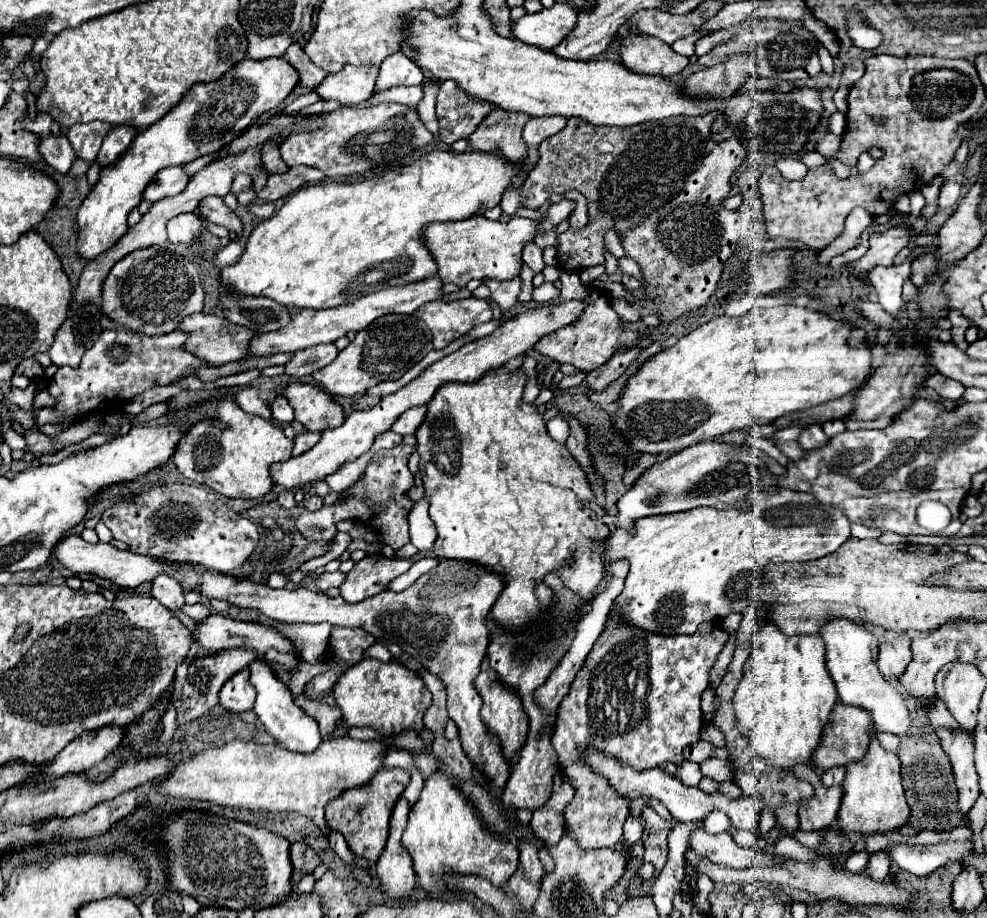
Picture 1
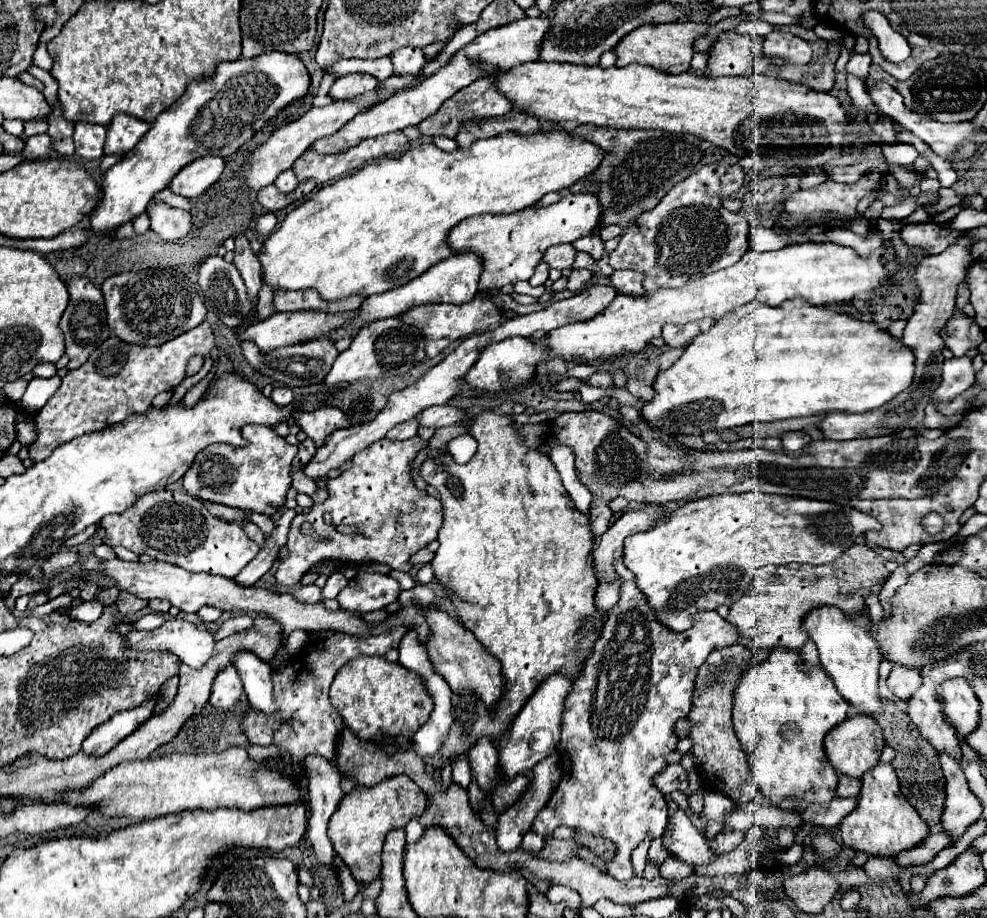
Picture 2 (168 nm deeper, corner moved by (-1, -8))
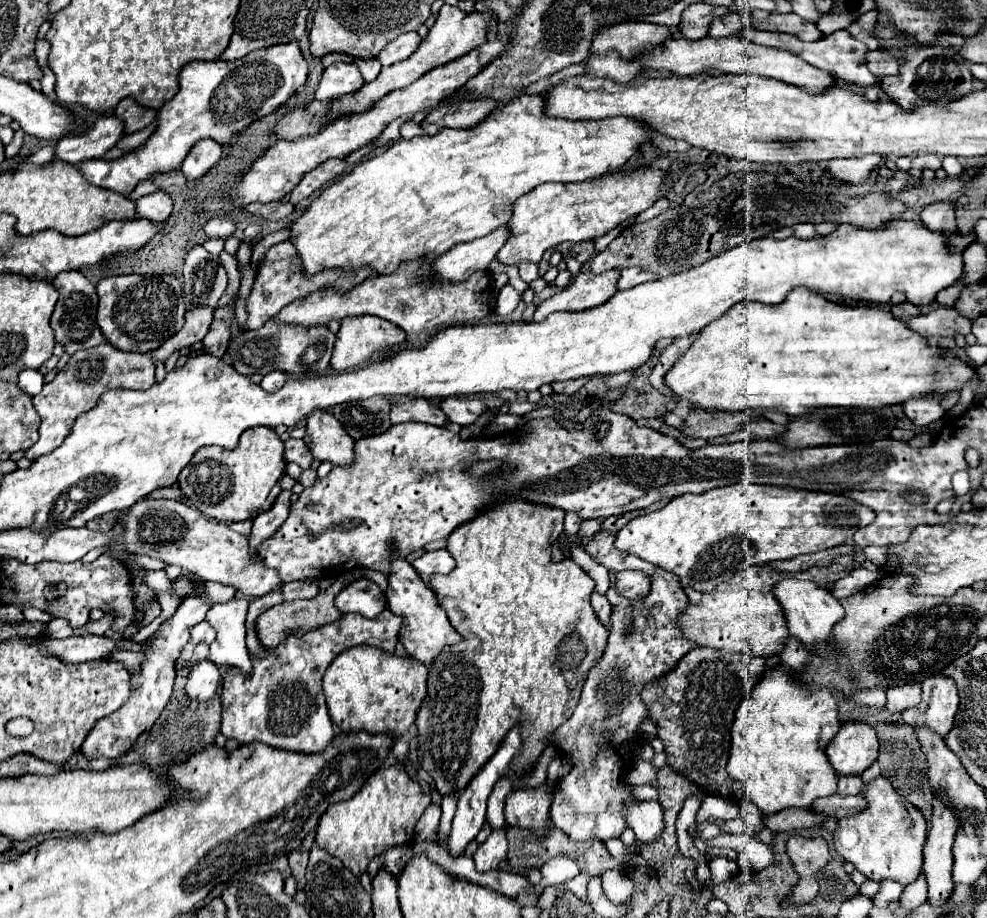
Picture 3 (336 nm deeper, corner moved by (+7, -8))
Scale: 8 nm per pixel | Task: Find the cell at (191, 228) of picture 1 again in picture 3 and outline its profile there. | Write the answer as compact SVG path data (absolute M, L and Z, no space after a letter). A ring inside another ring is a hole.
M159 188L157 192L139 198L135 202L135 206L137 206L137 214L141 218L147 218L151 222L163 222L169 218L169 214L173 210L173 200L165 190Z

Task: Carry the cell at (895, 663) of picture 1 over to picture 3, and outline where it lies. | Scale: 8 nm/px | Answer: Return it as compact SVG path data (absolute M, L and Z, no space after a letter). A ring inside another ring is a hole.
M915 682L911 686L895 686L895 690L887 690L887 710L903 712L921 702L921 686Z

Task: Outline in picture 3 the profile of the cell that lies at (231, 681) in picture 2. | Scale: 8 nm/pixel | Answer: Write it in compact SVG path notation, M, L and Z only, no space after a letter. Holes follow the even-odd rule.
M201 660L201 662L193 664L193 668L187 676L185 690L191 700L203 702L203 700L209 700L217 692L219 682L221 682L221 674L219 674L217 666L211 660Z

